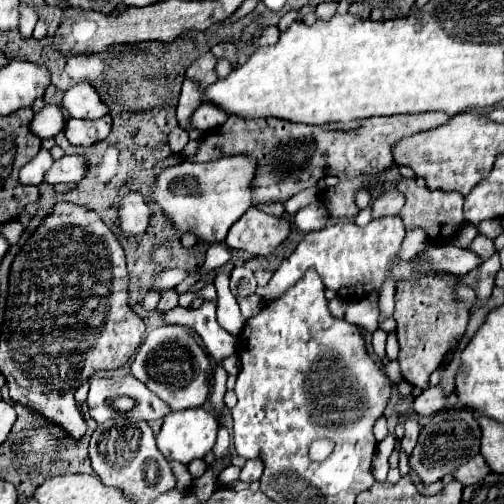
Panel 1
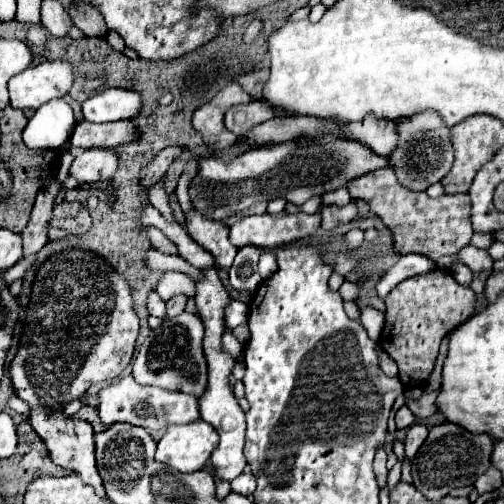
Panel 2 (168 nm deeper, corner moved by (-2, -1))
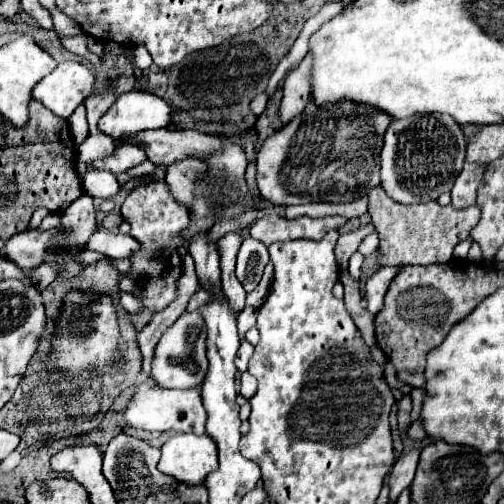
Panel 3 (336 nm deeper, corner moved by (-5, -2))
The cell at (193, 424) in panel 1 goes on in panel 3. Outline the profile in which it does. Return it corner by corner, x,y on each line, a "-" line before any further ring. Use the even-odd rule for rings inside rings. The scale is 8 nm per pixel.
183,433
161,447
159,471
185,485
201,485
217,469
217,445
209,435

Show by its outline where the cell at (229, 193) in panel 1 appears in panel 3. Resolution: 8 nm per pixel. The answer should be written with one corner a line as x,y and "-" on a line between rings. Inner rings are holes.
309,101
301,115
295,115
281,131
273,133
257,155
257,187
263,199
273,205
299,205
311,201
325,203
349,203
365,197
373,187
379,185
379,153
383,147
383,135
391,123
391,115
371,105
355,101
337,101
317,105

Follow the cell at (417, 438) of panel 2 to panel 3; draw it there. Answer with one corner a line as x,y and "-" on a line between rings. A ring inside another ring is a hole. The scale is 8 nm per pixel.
411,451
407,457
399,457
393,465
393,471
389,475
389,501
397,501
397,497
411,485
417,469
417,457
419,451

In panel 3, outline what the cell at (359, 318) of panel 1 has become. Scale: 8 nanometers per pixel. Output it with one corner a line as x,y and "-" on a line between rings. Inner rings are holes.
381,267
377,273
373,273
369,279
367,279
367,285
365,285
365,299
367,299
367,309
369,313
377,315
383,307
383,297
387,293
387,287
393,279
393,275
397,275
399,267

